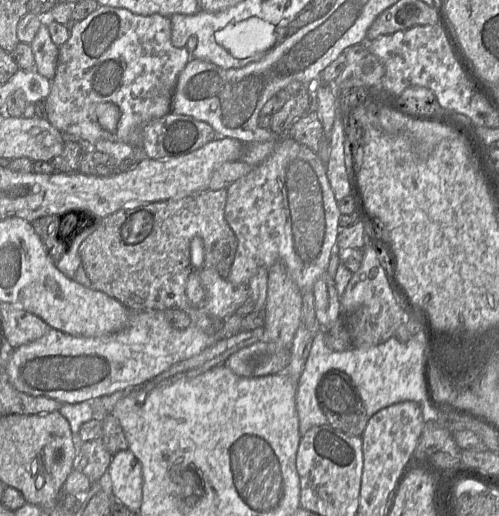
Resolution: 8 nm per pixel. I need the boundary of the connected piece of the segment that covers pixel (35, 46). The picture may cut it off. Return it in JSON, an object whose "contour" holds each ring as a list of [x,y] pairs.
{"contour":[[[46,20],[32,41],[31,48],[35,58],[35,71],[52,80],[56,73],[59,47],[51,39]]]}

